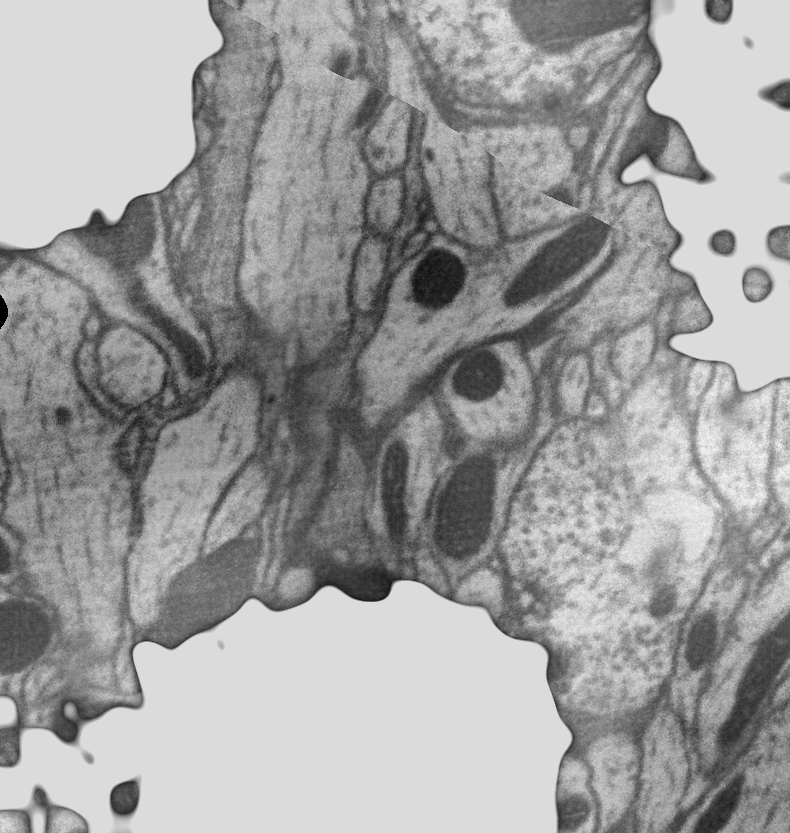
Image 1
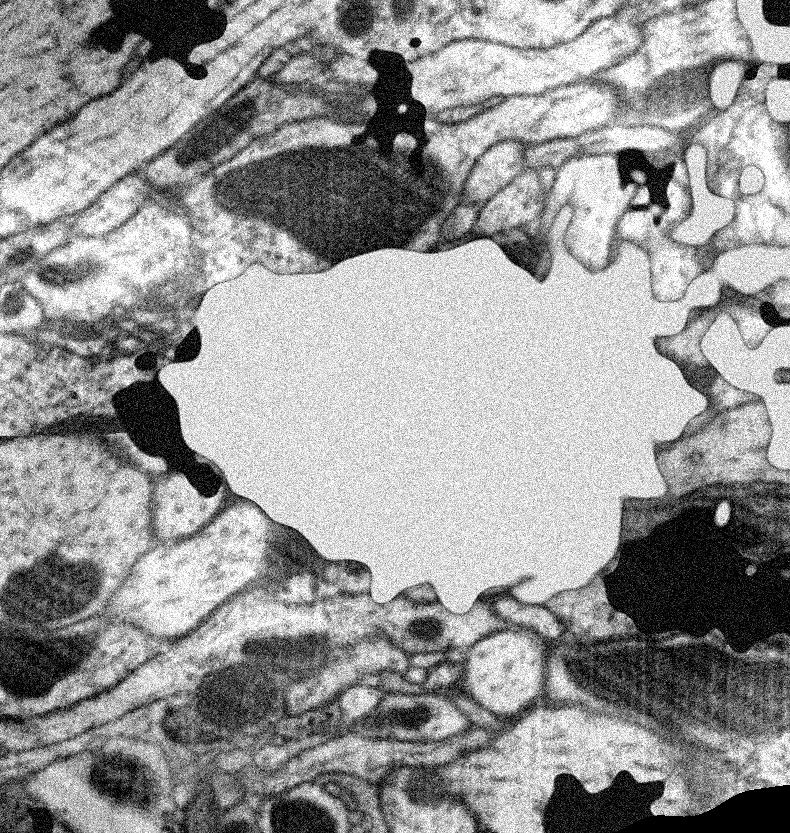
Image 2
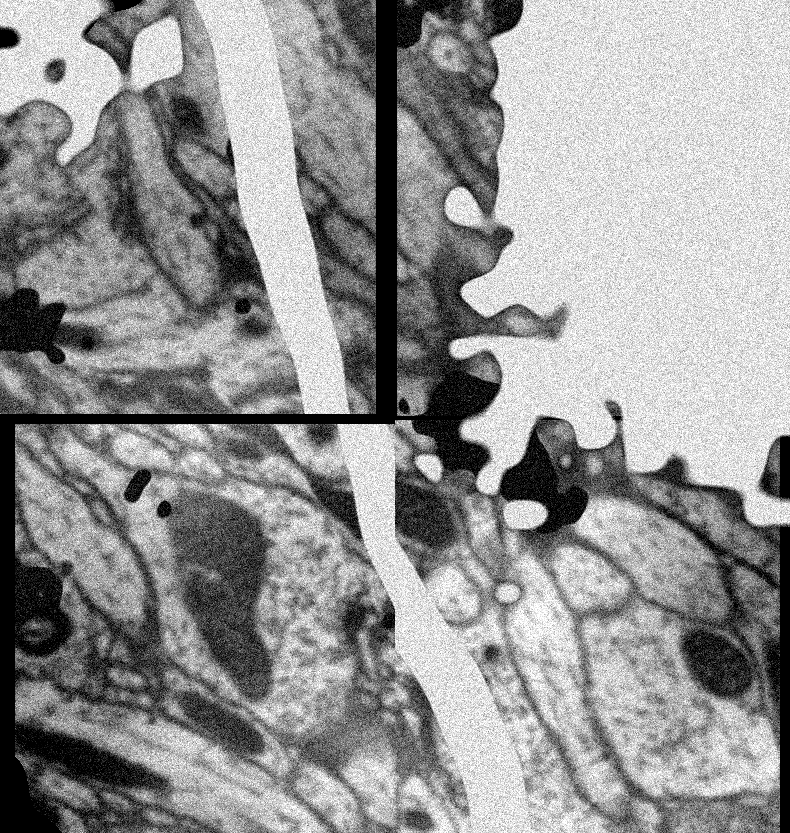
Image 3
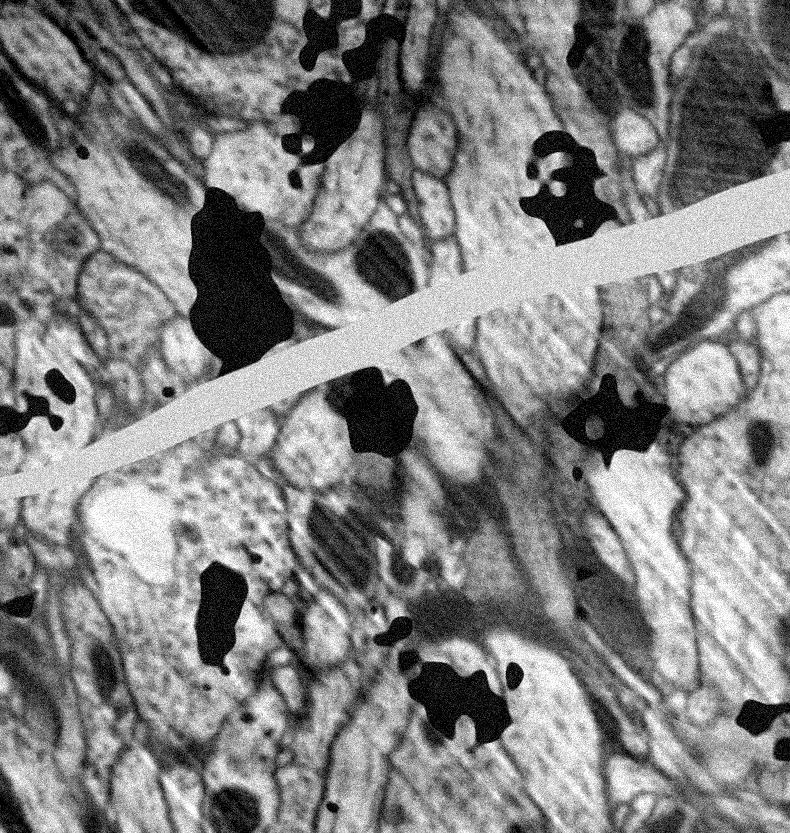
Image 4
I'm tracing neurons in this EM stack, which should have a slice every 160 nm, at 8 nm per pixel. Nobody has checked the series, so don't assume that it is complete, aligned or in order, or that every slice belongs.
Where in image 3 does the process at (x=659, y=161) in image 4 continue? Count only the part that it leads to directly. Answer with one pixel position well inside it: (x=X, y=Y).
(x=474, y=35)

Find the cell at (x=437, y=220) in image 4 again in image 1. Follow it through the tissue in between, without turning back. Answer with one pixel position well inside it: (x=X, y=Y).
(x=387, y=199)

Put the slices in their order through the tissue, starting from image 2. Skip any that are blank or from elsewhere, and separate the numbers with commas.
2, 3, 1, 4

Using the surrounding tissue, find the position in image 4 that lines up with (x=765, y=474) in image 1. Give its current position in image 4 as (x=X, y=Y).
(x=24, y=442)

